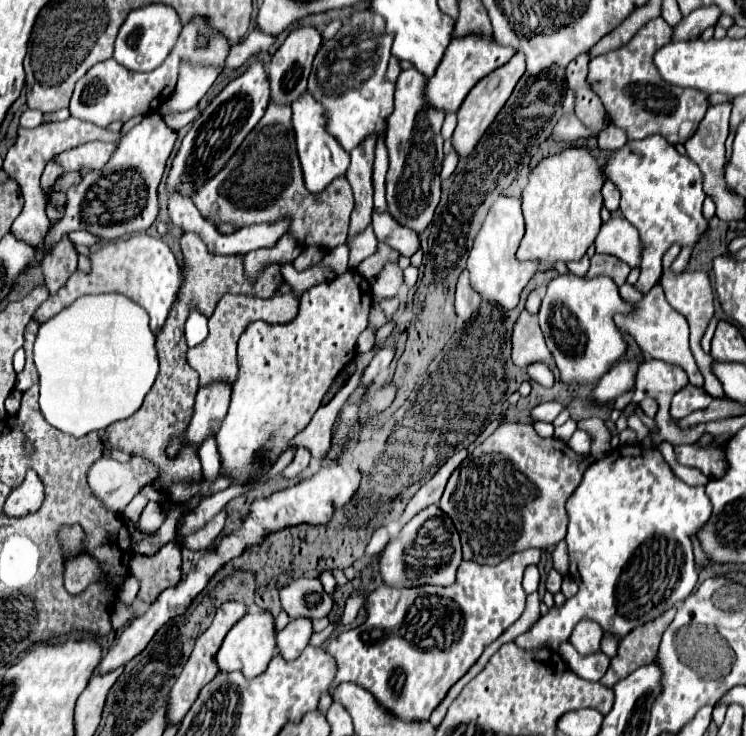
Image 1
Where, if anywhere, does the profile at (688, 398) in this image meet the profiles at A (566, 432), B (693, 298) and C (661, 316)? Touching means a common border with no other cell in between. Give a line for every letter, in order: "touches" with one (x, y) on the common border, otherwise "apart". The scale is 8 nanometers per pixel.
A: apart
B: touches (707, 391)
C: touches (695, 384)

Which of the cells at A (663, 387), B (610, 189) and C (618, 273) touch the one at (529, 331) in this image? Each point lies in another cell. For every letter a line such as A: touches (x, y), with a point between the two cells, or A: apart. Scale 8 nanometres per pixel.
A: apart
B: apart
C: apart

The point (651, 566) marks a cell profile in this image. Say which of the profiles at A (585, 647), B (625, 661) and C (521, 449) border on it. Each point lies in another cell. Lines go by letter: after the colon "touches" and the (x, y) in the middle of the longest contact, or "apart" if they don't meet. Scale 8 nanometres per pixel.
A: touches (587, 619)
B: touches (649, 621)
C: touches (569, 495)

